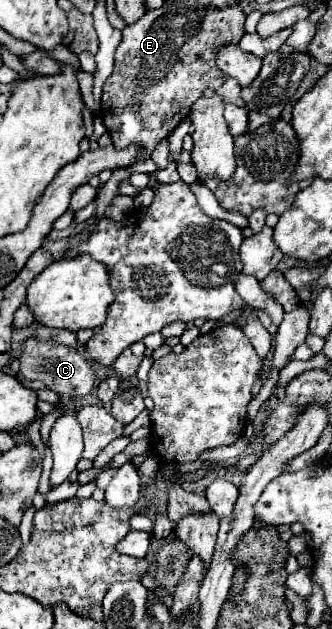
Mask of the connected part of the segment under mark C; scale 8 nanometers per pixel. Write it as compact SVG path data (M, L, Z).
M29 338L25 342L23 354L19 356L21 376L25 380L41 380L47 388L57 392L59 396L85 396L95 386L95 370L93 366L71 346L59 346L53 342L37 342Z

